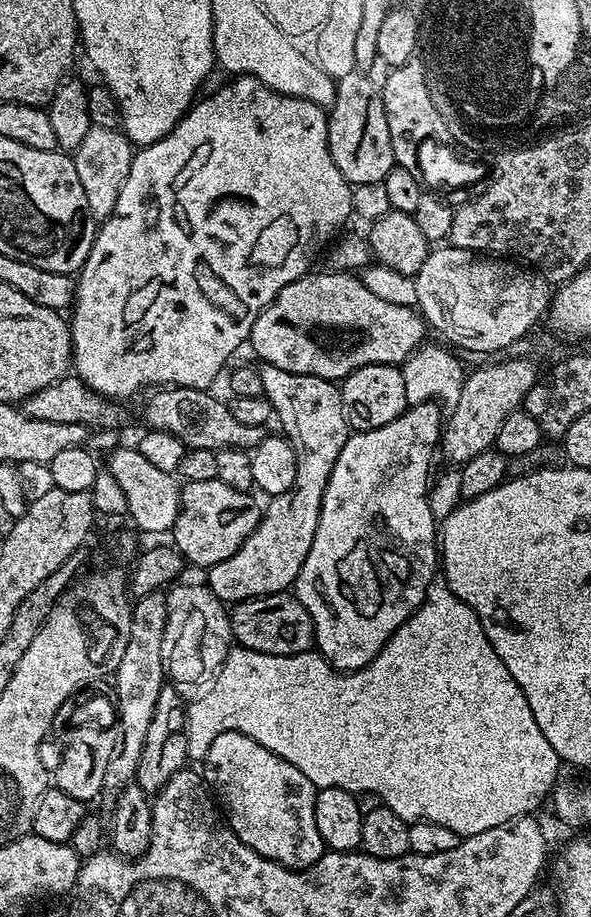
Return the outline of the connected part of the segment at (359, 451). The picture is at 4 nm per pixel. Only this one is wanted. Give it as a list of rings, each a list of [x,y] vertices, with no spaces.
[[[433,402],[430,404],[413,404],[408,407],[402,415],[398,418],[394,418],[394,422],[386,422],[386,426],[382,426],[378,430],[370,430],[369,432],[352,432],[348,437],[346,446],[342,446],[342,454],[338,454],[338,462],[334,462],[334,470],[330,474],[330,482],[326,486],[326,494],[322,500],[322,510],[320,511],[320,517],[318,518],[318,530],[314,534],[314,542],[310,542],[310,554],[306,554],[306,562],[302,562],[302,570],[298,574],[296,583],[294,585],[294,594],[302,602],[302,606],[306,606],[306,610],[310,614],[310,618],[314,622],[316,627],[316,642],[314,645],[315,651],[324,656],[332,664],[333,668],[337,668],[340,672],[356,672],[360,668],[365,668],[370,661],[376,657],[382,650],[382,646],[392,637],[394,630],[398,630],[398,626],[402,626],[407,620],[416,613],[417,608],[423,602],[425,596],[428,594],[428,589],[432,587],[434,583],[434,577],[438,572],[438,522],[432,516],[430,510],[430,502],[428,501],[428,490],[430,487],[430,476],[428,480],[428,471],[432,468],[432,455],[437,455],[438,445],[442,440],[442,416],[440,420],[440,412],[442,413],[441,405]]]

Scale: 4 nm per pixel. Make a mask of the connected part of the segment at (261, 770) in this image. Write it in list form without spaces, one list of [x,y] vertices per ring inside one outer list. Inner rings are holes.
[[[241,732],[218,734],[202,761],[202,775],[219,803],[224,803],[228,827],[262,858],[299,870],[309,868],[324,855],[322,834],[318,834],[318,822],[314,822],[318,789],[302,770],[254,742],[254,738]]]

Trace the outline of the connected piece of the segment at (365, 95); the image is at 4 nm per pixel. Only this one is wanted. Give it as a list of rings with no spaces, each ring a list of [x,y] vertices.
[[[355,70],[354,72],[336,80],[336,100],[332,103],[328,112],[328,149],[334,158],[334,166],[338,166],[338,170],[342,170],[342,174],[348,179],[348,183],[355,186],[362,182],[383,182],[386,174],[390,174],[390,170],[394,166],[392,159],[392,147],[390,146],[390,126],[386,126],[386,110],[384,109],[384,97],[381,89],[376,88],[370,78],[363,71]]]

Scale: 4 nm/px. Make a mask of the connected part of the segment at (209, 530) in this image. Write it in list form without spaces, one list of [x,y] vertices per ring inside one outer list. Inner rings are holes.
[[[187,482],[180,489],[180,513],[170,533],[171,543],[189,565],[197,564],[201,570],[226,562],[240,549],[242,542],[254,534],[264,517],[265,505],[252,497],[251,491],[234,490],[226,482]]]

